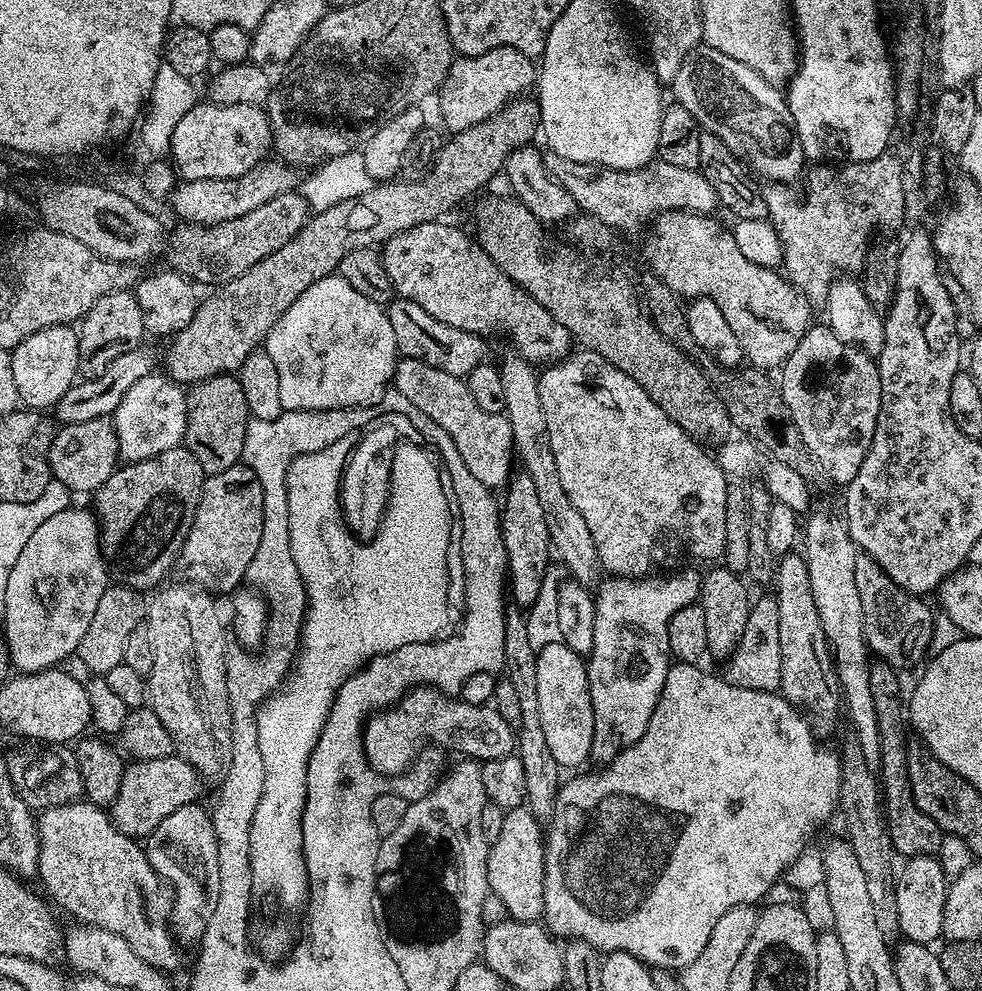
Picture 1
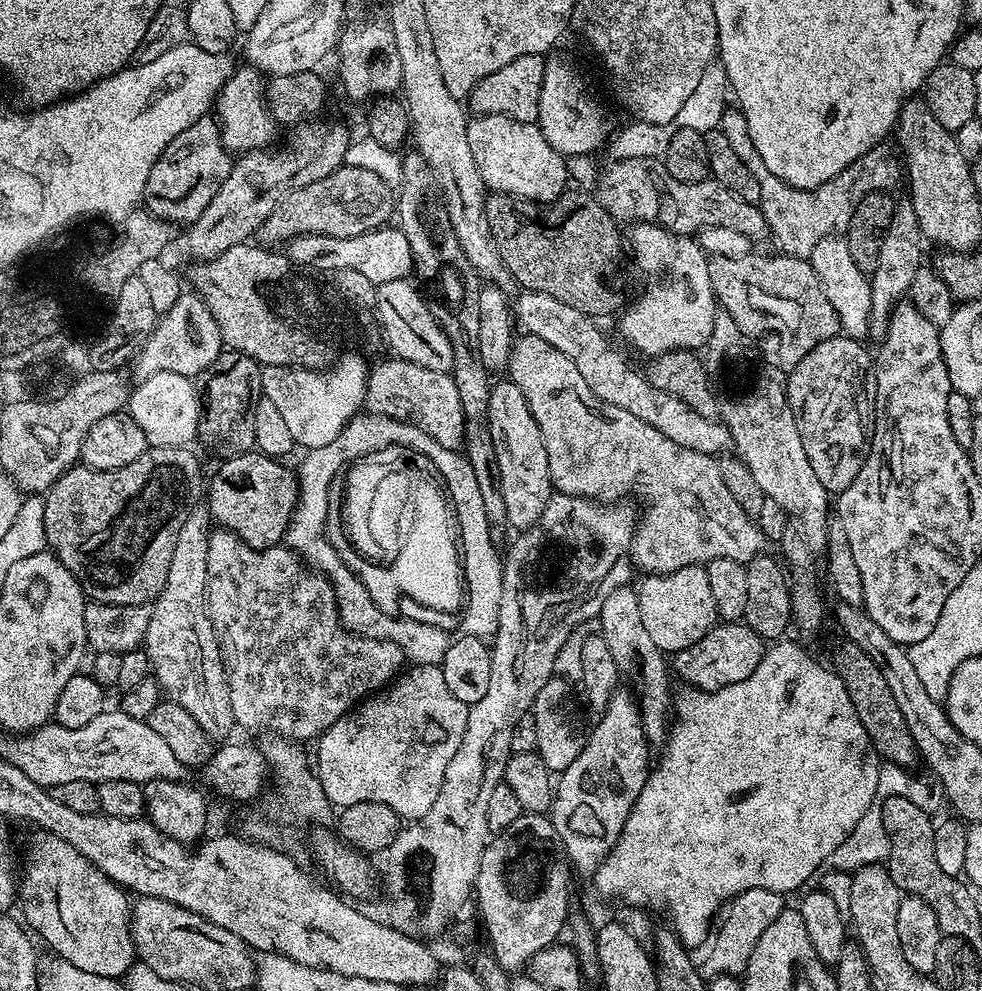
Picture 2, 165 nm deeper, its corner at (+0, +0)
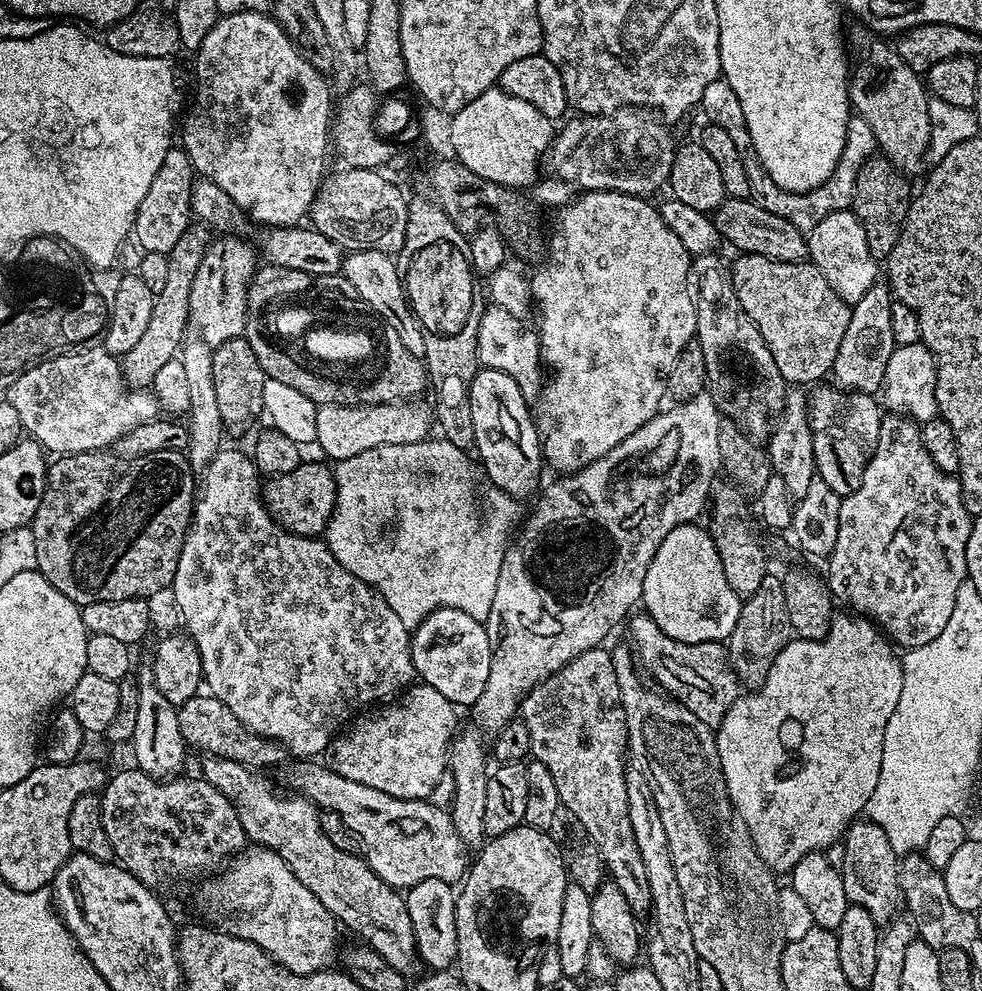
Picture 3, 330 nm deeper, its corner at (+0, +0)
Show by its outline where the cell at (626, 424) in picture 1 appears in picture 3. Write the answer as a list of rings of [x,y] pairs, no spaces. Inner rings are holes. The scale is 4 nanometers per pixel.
[[[495,306],[485,307],[482,322],[478,326],[478,350],[476,359],[483,367],[502,370],[502,374],[510,374],[514,382],[518,382],[518,390],[529,401],[535,401],[546,379],[545,369],[540,358],[540,340],[535,331],[522,326],[522,321],[514,318],[506,310]]]

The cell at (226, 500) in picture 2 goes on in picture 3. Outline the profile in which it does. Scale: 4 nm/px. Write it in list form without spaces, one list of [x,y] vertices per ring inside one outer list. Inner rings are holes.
[[[301,462],[297,468],[290,470],[290,474],[271,477],[263,485],[262,495],[269,514],[287,532],[316,538],[328,525],[336,505],[336,477],[333,469],[327,463],[324,464]]]

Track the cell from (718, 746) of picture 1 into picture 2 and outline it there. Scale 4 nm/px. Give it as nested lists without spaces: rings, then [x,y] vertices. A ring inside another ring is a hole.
[[[788,639],[773,643],[765,651],[762,662],[758,662],[758,670],[754,670],[750,678],[742,678],[742,682],[734,682],[716,692],[704,692],[701,688],[684,686],[681,687],[681,692],[675,693],[674,723],[666,741],[668,753],[657,764],[655,761],[648,773],[646,786],[642,786],[642,794],[638,794],[638,802],[634,802],[626,818],[626,826],[618,842],[590,878],[591,883],[596,883],[597,894],[608,900],[620,900],[616,902],[651,910],[653,913],[668,912],[667,923],[689,950],[696,950],[704,939],[704,943],[709,939],[718,913],[733,896],[755,888],[774,890],[781,894],[799,893],[805,887],[803,884],[812,875],[815,877],[831,861],[834,850],[838,850],[838,846],[846,842],[850,830],[858,826],[862,814],[873,808],[878,800],[876,791],[882,760],[872,747],[858,714],[854,714],[854,702],[850,702],[850,694],[846,694],[842,678],[831,667],[823,668],[802,645]]]

